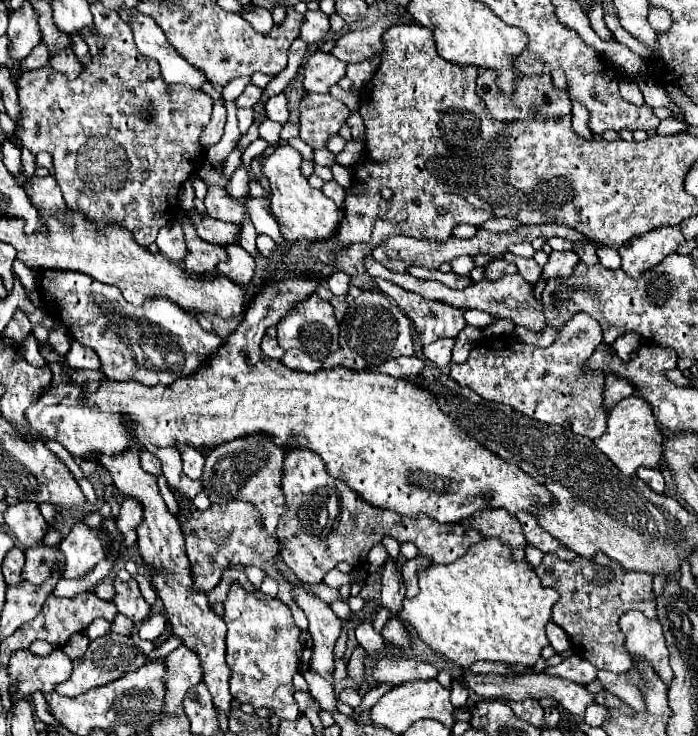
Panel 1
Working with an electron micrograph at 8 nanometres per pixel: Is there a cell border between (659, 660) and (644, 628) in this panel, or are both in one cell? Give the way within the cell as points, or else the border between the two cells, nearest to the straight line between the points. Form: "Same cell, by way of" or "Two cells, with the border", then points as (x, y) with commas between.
Same cell, by way of (649, 654)

